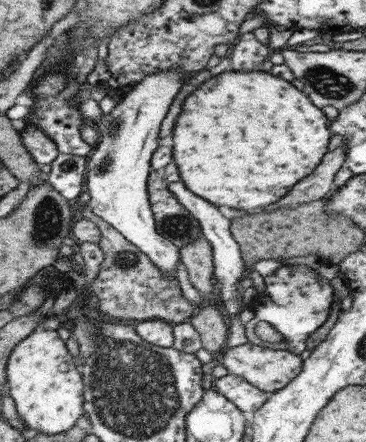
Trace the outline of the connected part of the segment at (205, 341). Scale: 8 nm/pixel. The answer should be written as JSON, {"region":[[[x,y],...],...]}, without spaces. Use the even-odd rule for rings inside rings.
{"region":[[[213,305],[198,307],[188,318],[188,322],[196,329],[201,347],[206,352],[214,356],[219,355],[220,350],[223,351],[229,331],[224,324],[224,318]]]}

